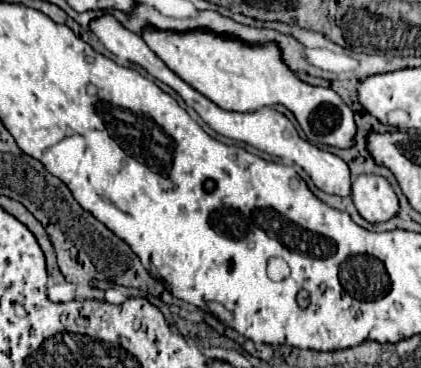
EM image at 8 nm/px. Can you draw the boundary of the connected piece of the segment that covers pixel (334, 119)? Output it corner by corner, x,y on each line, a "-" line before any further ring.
145,26
141,32
147,46
189,86
199,90
203,96
213,100
223,110
235,112
255,112
261,106
287,106
299,120
305,136
313,144
327,144
337,148
353,146
355,120
353,112
339,110
339,94
331,88
311,86
297,78
297,74
285,64
281,48
277,42
249,44
225,34
215,34
211,30
159,30
155,26

